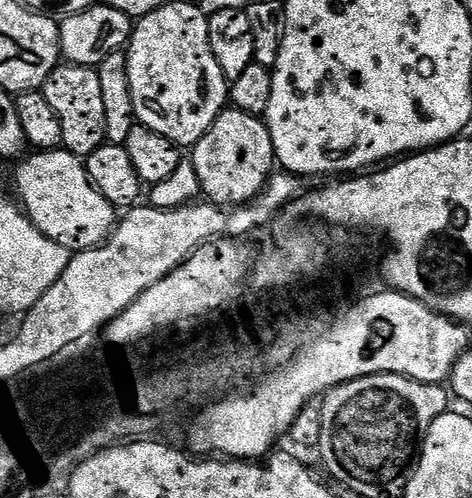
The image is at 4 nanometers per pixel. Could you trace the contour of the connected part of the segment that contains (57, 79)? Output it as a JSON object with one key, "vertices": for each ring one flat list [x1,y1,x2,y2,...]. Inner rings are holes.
{"vertices":[[61,63,46,78,43,89,46,102,50,102,54,114,58,114,58,122,62,122,62,148,75,156,87,158,98,150,98,146,106,143,106,106,102,102,102,82,96,68,87,68,81,64]]}

